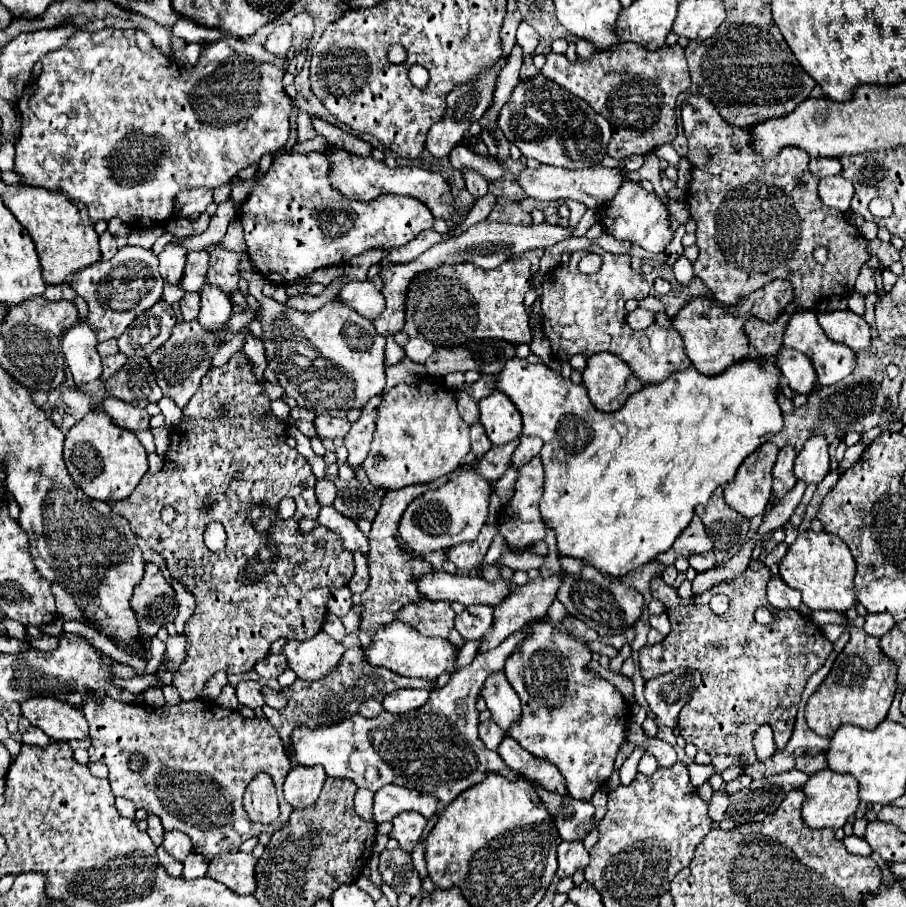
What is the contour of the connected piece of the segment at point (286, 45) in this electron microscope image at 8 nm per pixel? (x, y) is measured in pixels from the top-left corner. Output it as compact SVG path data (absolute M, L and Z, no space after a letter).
M284 24L284 26L276 26L272 30L272 34L268 36L264 46L270 52L278 52L278 56L286 56L290 50L290 44L292 44L292 30L290 30L290 24Z

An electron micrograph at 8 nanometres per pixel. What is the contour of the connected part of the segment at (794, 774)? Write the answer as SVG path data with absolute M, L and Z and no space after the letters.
M788 770L788 772L782 772L782 774L774 774L774 776L768 776L768 778L756 780L756 790L754 788L746 788L746 790L740 790L738 794L732 794L732 796L726 794L724 790L716 790L712 794L712 800L710 800L710 818L714 822L720 822L724 818L732 818L738 824L764 820L768 814L772 814L780 806L780 802L784 800L784 796L790 790L804 788L806 782L808 782L808 774L804 774L800 770Z

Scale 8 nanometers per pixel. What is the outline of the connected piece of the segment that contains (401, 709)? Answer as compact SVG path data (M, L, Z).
M394 690L382 700L382 706L392 714L404 714L426 704L428 696L428 690Z

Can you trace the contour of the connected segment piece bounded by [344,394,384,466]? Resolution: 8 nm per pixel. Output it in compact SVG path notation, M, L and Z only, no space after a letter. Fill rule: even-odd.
M384 394L374 396L368 402L368 406L362 408L362 416L352 424L350 432L344 436L344 446L348 448L350 466L360 466L370 452L370 442L372 442L374 428L376 428L378 406L382 404L382 398L384 398Z

